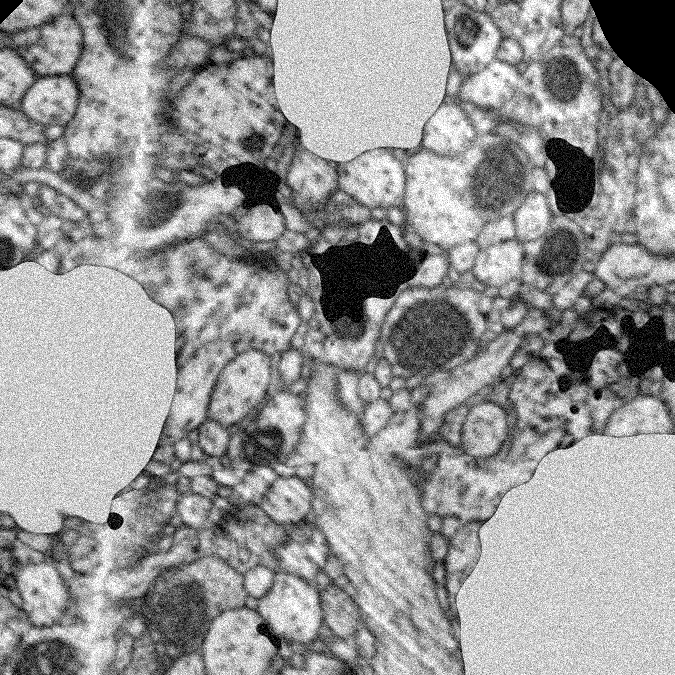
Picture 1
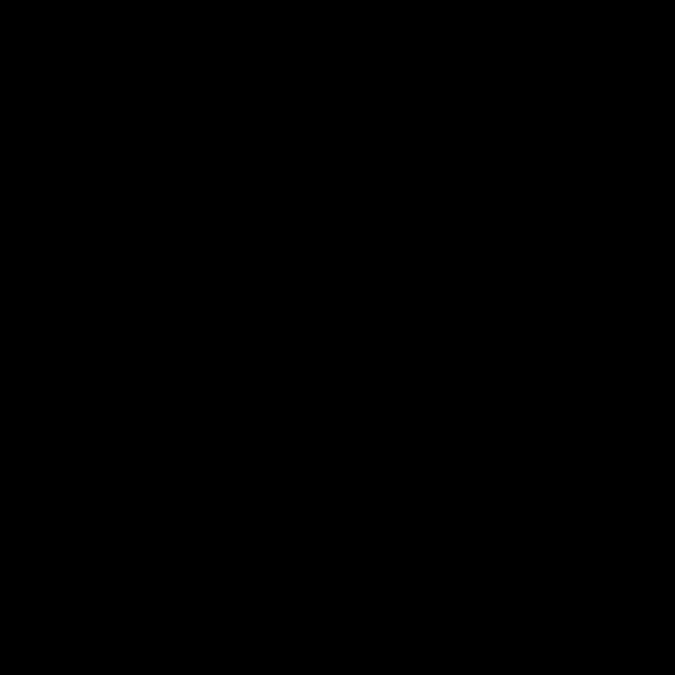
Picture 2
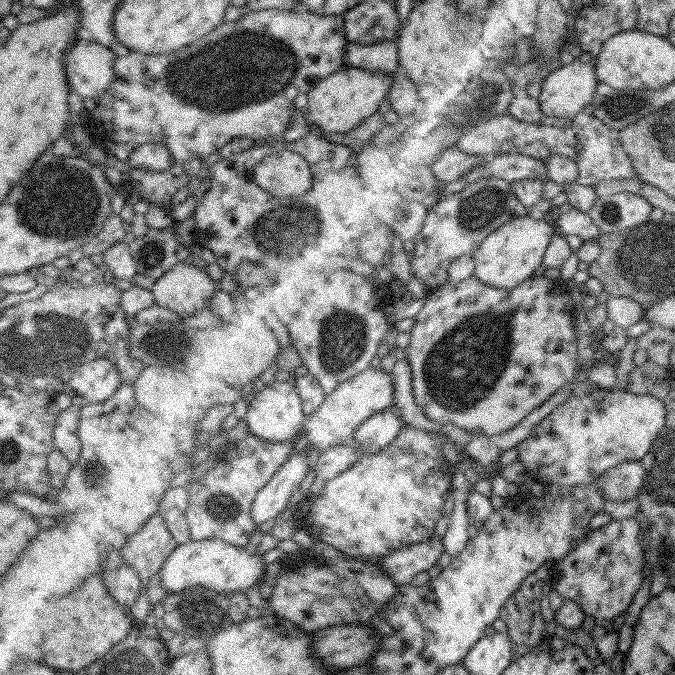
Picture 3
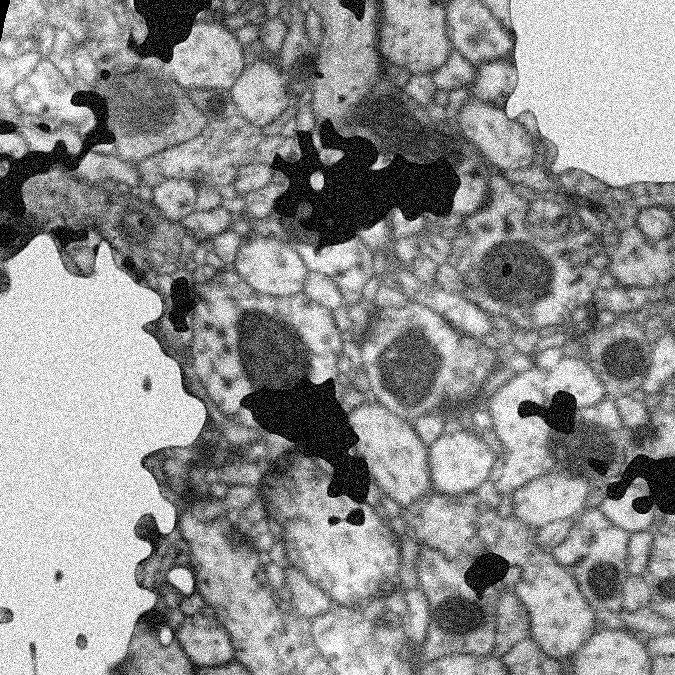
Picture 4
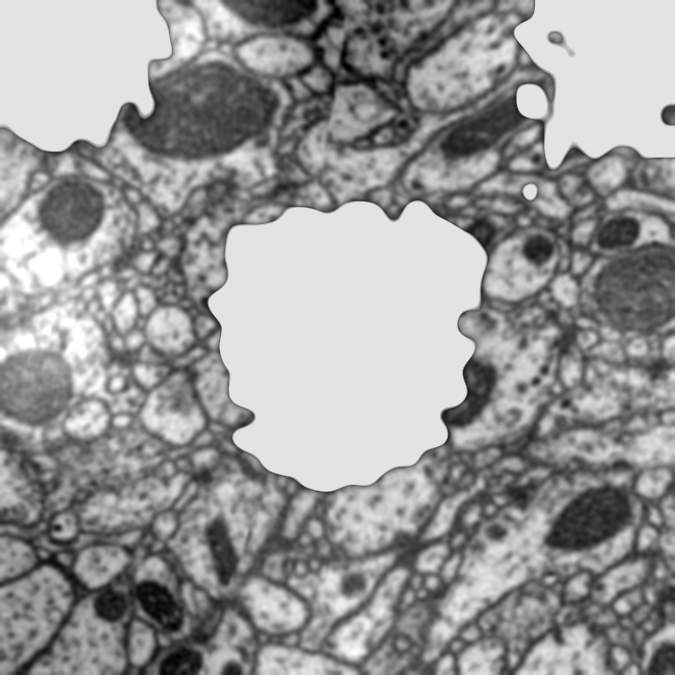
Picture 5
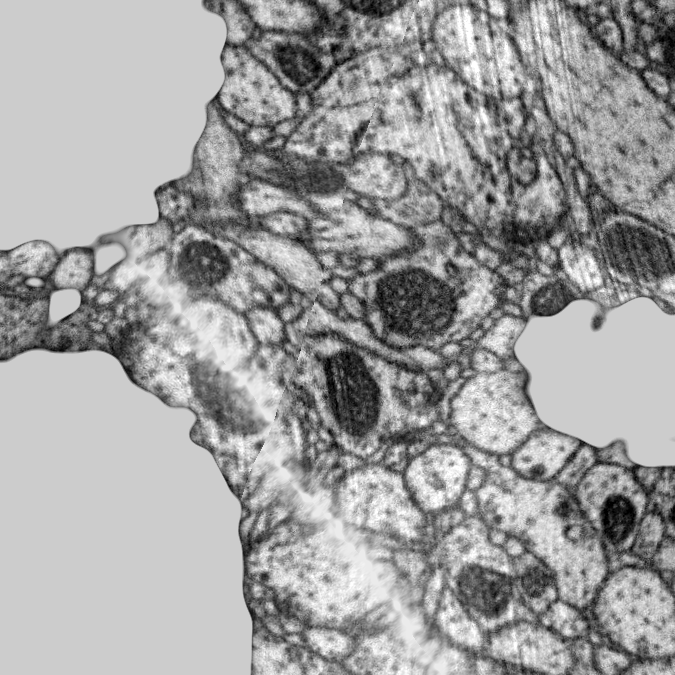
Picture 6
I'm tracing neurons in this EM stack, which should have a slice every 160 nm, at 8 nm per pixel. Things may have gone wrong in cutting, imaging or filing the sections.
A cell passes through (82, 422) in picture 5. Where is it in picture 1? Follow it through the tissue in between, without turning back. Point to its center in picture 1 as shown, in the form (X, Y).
(491, 86)

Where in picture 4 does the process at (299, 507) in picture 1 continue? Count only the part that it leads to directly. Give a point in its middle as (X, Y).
(252, 177)

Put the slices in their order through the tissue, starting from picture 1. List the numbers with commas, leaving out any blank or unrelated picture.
1, 6, 4, 3, 5

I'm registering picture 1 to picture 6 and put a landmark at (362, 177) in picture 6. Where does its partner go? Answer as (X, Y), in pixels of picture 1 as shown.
(465, 448)

